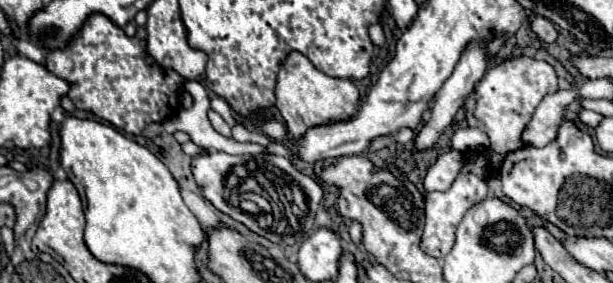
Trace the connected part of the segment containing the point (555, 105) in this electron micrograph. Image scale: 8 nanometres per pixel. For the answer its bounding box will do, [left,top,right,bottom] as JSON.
[523,90,577,146]

